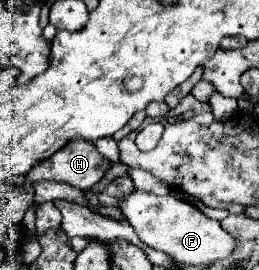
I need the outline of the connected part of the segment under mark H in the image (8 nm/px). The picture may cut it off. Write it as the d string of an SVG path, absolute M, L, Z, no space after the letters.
M70 139L62 151L56 151L44 163L30 169L28 179L68 183L80 191L90 191L110 169L110 161L102 157L94 143L84 139Z

